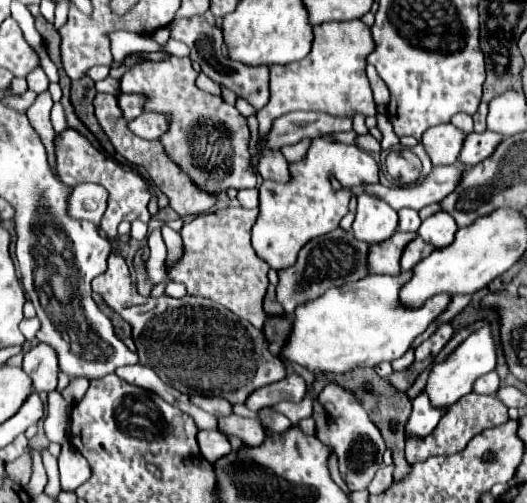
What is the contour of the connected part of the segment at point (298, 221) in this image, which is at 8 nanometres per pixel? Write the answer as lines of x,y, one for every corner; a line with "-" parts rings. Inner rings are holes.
327,137
313,139
307,157
299,163
291,163
289,171
289,183
283,185
275,181
263,181
259,187
259,219
251,233
251,245
257,257
275,271
293,267
297,253
307,241
339,227
341,217
347,213
351,185
379,183
379,167
367,151
355,145
335,143
-
329,175
335,175
341,183
339,191
331,187

